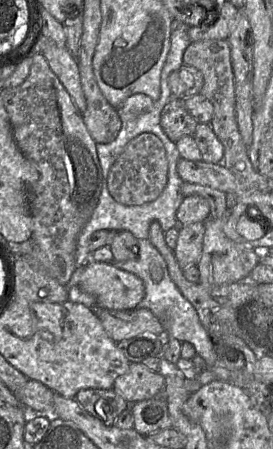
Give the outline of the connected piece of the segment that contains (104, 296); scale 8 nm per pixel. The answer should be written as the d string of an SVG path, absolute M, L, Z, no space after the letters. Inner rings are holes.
M89 261L75 270L68 289L74 285L78 285L82 291L93 296L96 304L108 310L135 309L145 295L144 283L139 277L112 264L96 261Z

